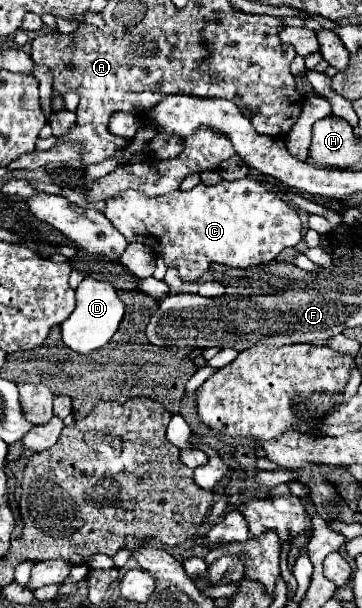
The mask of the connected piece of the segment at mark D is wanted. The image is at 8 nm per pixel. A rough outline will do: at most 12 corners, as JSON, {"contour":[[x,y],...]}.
{"contour":[[84,278],[76,308],[60,324],[78,354],[118,330],[124,302],[110,282]]}

